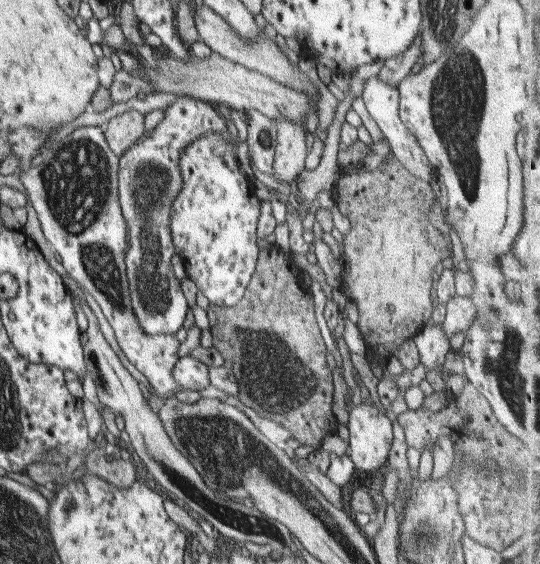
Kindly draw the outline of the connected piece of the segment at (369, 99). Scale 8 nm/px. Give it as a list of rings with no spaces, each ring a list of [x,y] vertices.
[[[377,75],[370,77],[363,85],[362,98],[365,102],[365,108],[369,111],[373,120],[379,125],[379,129],[385,135],[385,139],[389,141],[391,152],[396,160],[407,169],[410,174],[418,181],[425,180],[430,182],[433,176],[433,168],[425,156],[425,152],[421,150],[417,138],[411,134],[411,131],[405,128],[405,124],[399,118],[400,94],[398,87],[384,83]]]

